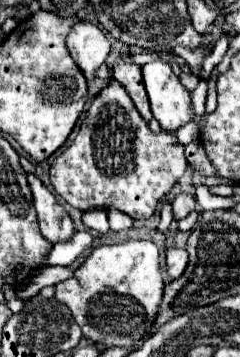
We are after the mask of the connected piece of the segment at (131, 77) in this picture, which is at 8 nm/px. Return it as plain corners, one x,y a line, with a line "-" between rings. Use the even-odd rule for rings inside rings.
122,53
122,57
116,61
116,65
112,67
112,77
128,91
130,99
134,101
134,105
140,111
140,115
144,117
144,121
150,121
152,119
152,111
150,111
146,89
142,85
140,67
130,63
126,57
128,57
128,53

